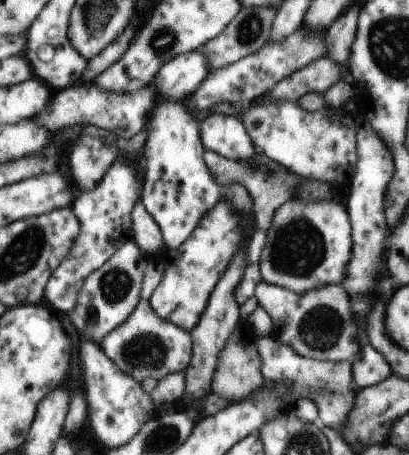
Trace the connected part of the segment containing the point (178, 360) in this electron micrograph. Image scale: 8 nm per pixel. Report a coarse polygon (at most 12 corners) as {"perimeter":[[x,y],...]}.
{"perimeter":[[150,256],[134,314],[100,342],[138,383],[184,372],[191,333],[150,303],[164,264]]}

